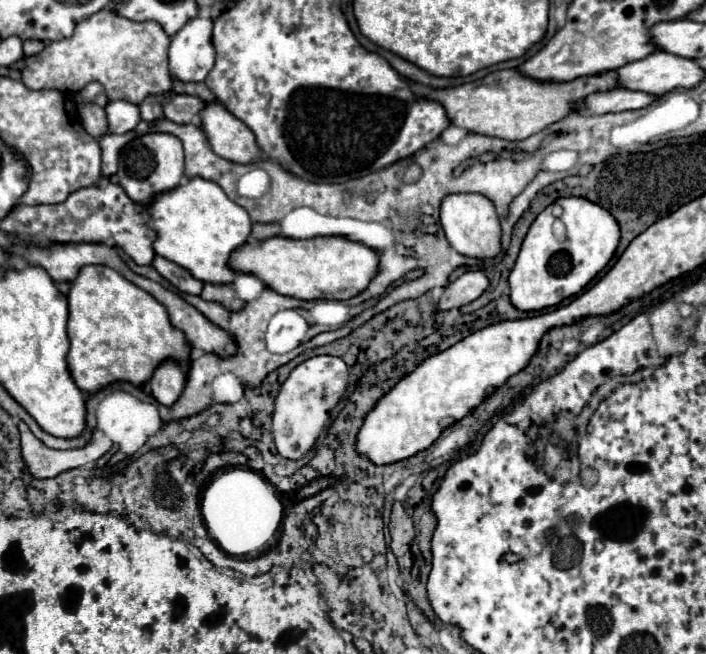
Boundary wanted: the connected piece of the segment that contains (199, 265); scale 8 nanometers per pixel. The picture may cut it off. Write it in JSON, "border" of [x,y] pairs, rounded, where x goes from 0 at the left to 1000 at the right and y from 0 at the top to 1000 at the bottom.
{"border":[[[271,272],[262,284],[225,297],[208,327],[222,355],[217,379],[225,391],[268,413],[273,425],[290,434],[327,434],[333,428],[339,416],[327,413],[324,398],[330,382],[353,367],[358,339],[350,321],[324,306],[310,281]]]}

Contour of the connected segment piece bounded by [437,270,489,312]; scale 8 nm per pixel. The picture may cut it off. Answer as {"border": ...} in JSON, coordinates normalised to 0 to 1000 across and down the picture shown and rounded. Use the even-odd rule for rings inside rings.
{"border":[[[659,416],[656,422],[650,422],[644,431],[639,431],[633,437],[633,443],[627,446],[619,474],[630,477],[630,474],[642,474],[642,471],[653,471],[670,459],[676,459],[687,440],[693,437],[693,428],[687,422],[687,416]]]}

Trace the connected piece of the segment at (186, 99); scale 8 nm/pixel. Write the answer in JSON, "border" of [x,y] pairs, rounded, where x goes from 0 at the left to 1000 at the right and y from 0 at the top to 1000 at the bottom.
{"border":[[[251,144],[231,162],[231,171],[234,180],[248,190],[273,190],[282,187],[288,165],[290,165],[290,153],[285,153],[282,147]]]}

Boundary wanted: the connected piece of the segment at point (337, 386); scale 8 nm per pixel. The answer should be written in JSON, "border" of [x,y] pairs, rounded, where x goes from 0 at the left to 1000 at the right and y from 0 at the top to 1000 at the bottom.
{"border":[[[443,544],[409,572],[390,609],[387,630],[387,673],[401,700],[424,703],[446,682],[455,657],[466,642],[466,627],[480,618],[492,587],[494,563],[483,547],[475,544]]]}

